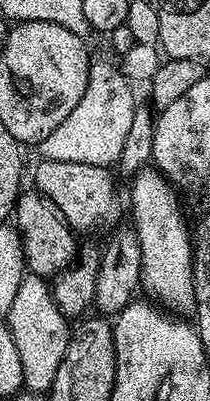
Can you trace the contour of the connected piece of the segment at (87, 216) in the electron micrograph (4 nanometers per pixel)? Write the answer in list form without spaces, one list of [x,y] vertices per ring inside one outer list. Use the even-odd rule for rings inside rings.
[[[41,159],[34,172],[35,189],[49,197],[73,228],[82,232],[100,225],[112,212],[116,194],[111,171],[89,163],[54,162]]]

